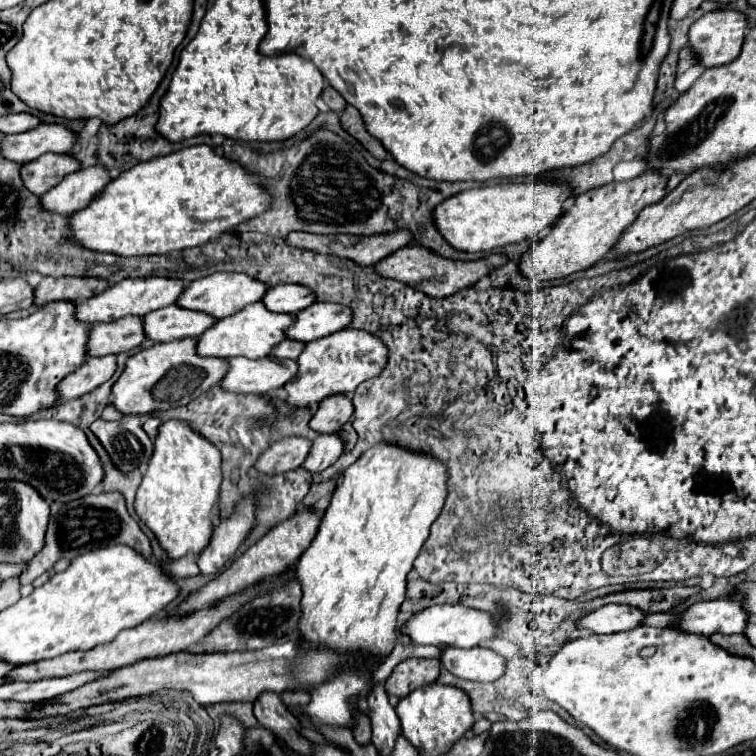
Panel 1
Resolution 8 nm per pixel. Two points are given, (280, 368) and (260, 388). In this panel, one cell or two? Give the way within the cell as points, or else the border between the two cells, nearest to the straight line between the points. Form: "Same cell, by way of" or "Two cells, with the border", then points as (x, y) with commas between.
Same cell, by way of (272, 380)

